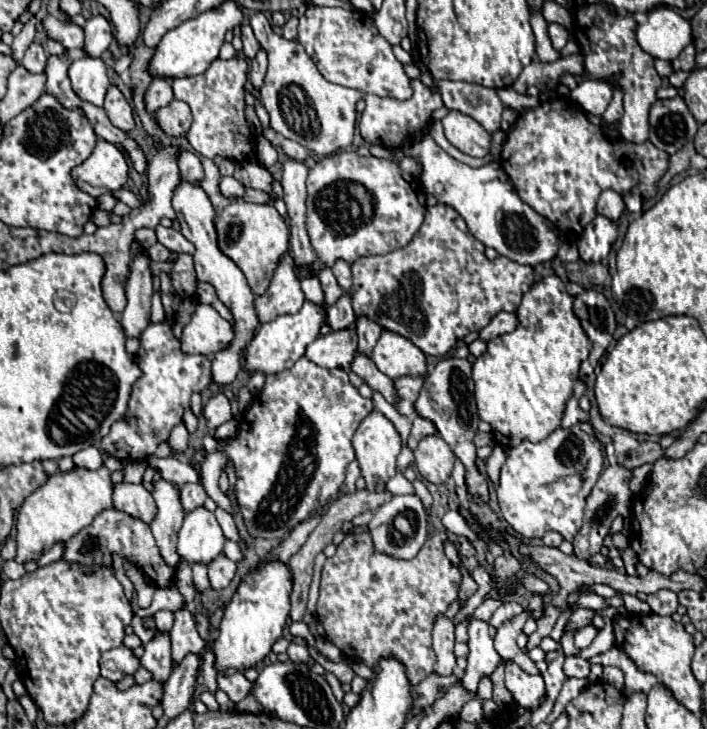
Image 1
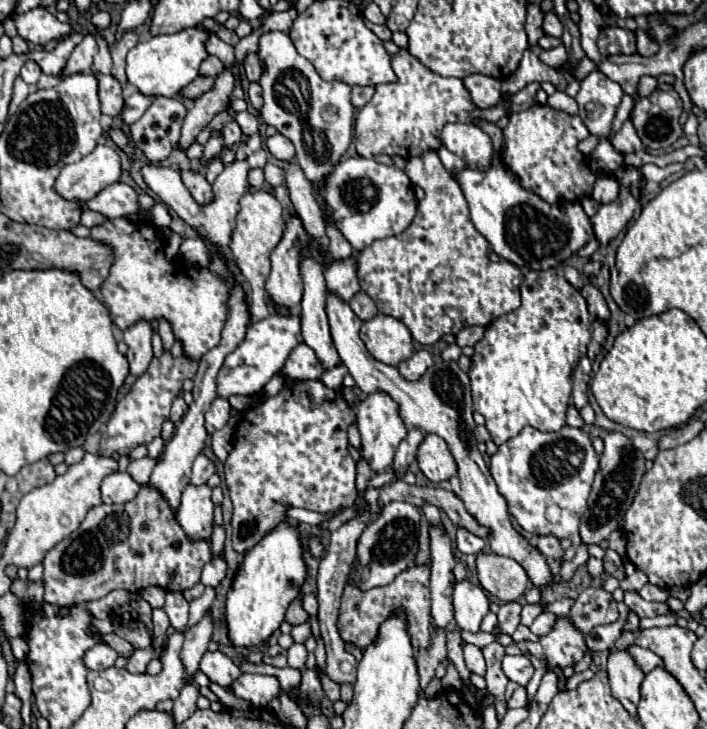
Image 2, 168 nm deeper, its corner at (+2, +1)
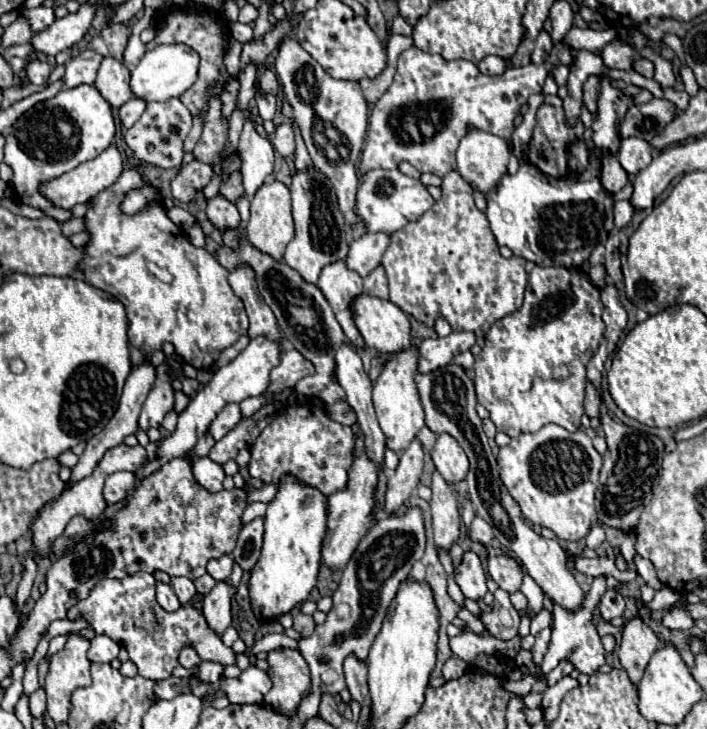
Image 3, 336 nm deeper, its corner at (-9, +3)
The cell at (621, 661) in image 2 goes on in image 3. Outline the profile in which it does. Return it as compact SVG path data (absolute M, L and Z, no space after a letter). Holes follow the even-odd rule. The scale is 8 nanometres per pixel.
M633 617L623 625L619 661L635 685L639 685L639 679L657 647L659 639L643 617Z

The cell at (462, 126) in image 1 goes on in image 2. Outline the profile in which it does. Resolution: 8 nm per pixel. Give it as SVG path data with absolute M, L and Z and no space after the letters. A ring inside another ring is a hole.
M448 123L442 129L442 143L460 155L472 169L488 169L492 159L492 139L472 123Z

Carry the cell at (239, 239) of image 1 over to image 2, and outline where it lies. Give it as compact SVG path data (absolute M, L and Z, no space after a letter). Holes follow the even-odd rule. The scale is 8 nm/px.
M248 191L240 199L240 211L236 215L236 227L232 231L230 241L230 253L234 263L238 265L246 285L248 285L248 299L250 299L250 317L254 321L260 321L270 315L268 303L264 299L264 283L270 275L270 253L280 243L284 233L284 217L282 217L282 205L276 197L272 197L268 191Z

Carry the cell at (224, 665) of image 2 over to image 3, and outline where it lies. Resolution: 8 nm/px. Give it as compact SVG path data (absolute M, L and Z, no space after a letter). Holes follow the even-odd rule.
M141 571L139 575L129 575L127 579L101 579L87 599L67 611L67 619L83 619L97 635L107 635L115 643L121 643L129 653L129 661L137 665L141 677L161 681L171 677L171 671L177 667L181 647L193 647L205 661L235 665L233 649L223 645L221 637L207 627L203 611L195 607L201 599L203 597L197 593L187 605L181 605L179 611L163 611L155 599L155 577Z

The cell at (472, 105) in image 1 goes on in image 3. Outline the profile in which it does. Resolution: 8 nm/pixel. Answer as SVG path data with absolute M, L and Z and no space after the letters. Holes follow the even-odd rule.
M489 55L487 59L481 59L479 61L479 71L483 71L485 75L501 75L507 67L505 67L505 61L501 57L495 57L495 55Z

